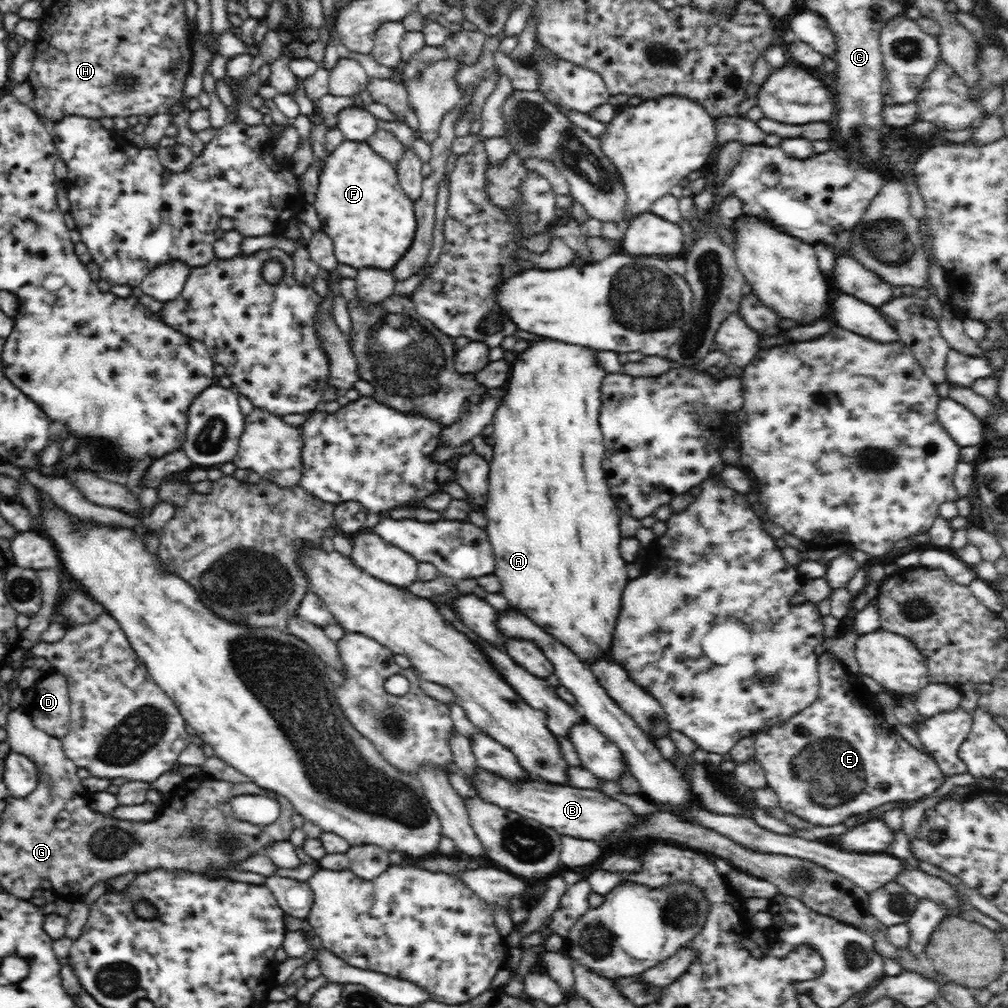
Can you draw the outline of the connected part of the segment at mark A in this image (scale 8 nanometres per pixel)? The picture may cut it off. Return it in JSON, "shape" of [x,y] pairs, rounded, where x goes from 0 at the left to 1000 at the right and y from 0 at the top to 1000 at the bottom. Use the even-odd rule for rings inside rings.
{"shape":[[[538,333],[536,337],[528,337],[522,349],[514,351],[510,365],[506,369],[506,381],[502,383],[502,391],[496,397],[496,403],[494,403],[494,407],[490,408],[487,416],[487,421],[490,423],[488,431],[490,440],[487,457],[485,458],[485,484],[483,485],[483,496],[480,502],[482,511],[484,511],[484,520],[480,525],[490,547],[492,557],[490,570],[495,574],[496,581],[498,581],[496,587],[508,597],[506,599],[508,603],[514,603],[522,613],[528,613],[530,619],[534,619],[542,627],[550,629],[550,633],[560,637],[565,645],[571,647],[573,654],[579,656],[582,662],[584,662],[584,654],[593,652],[598,644],[600,647],[606,645],[610,615],[613,613],[616,603],[618,583],[624,576],[621,568],[622,558],[615,554],[615,544],[613,544],[613,538],[617,536],[615,524],[613,524],[615,510],[613,510],[611,499],[607,496],[608,492],[605,490],[604,480],[600,477],[600,439],[594,420],[597,401],[596,383],[600,373],[601,369],[595,363],[589,345],[562,341],[562,339],[554,339],[554,337]]]}

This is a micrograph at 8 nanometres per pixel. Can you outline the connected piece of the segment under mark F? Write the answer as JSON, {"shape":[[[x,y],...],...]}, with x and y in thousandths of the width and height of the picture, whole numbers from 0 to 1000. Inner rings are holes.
{"shape":[[[342,138],[323,156],[318,166],[311,204],[319,220],[318,230],[329,237],[335,261],[349,264],[354,268],[359,266],[389,268],[397,260],[397,256],[405,250],[413,230],[411,202],[397,185],[392,164],[375,154],[363,140]]]}

